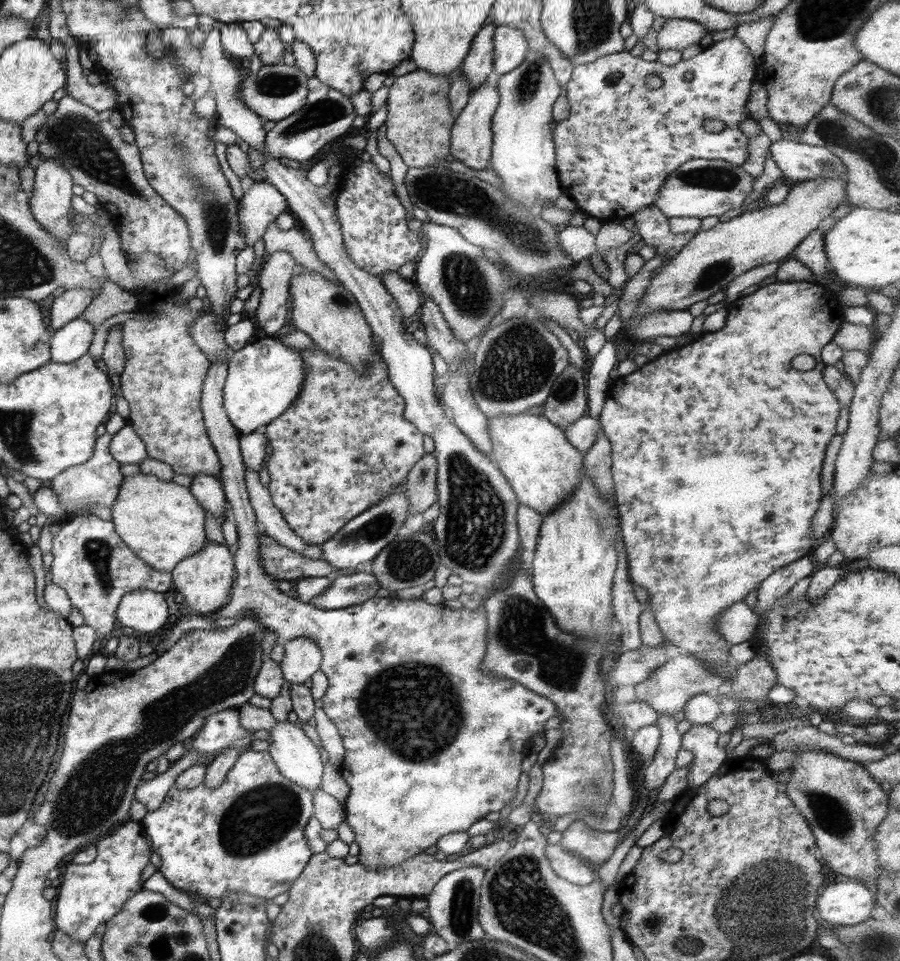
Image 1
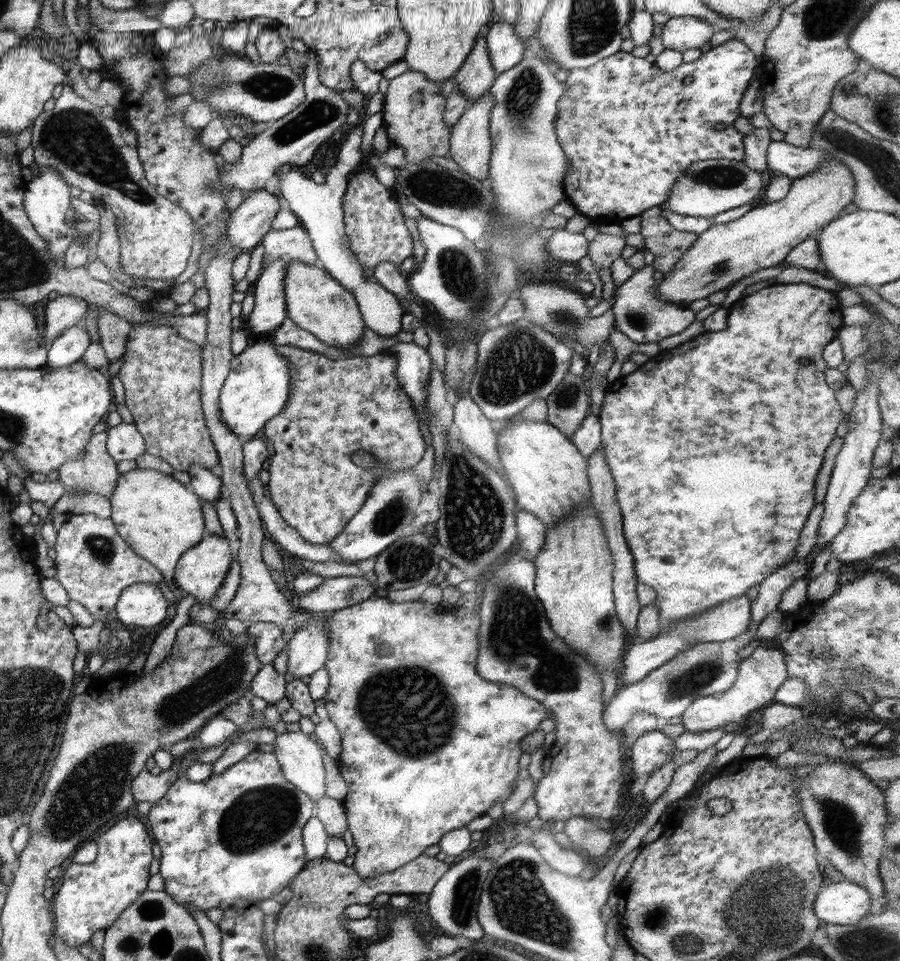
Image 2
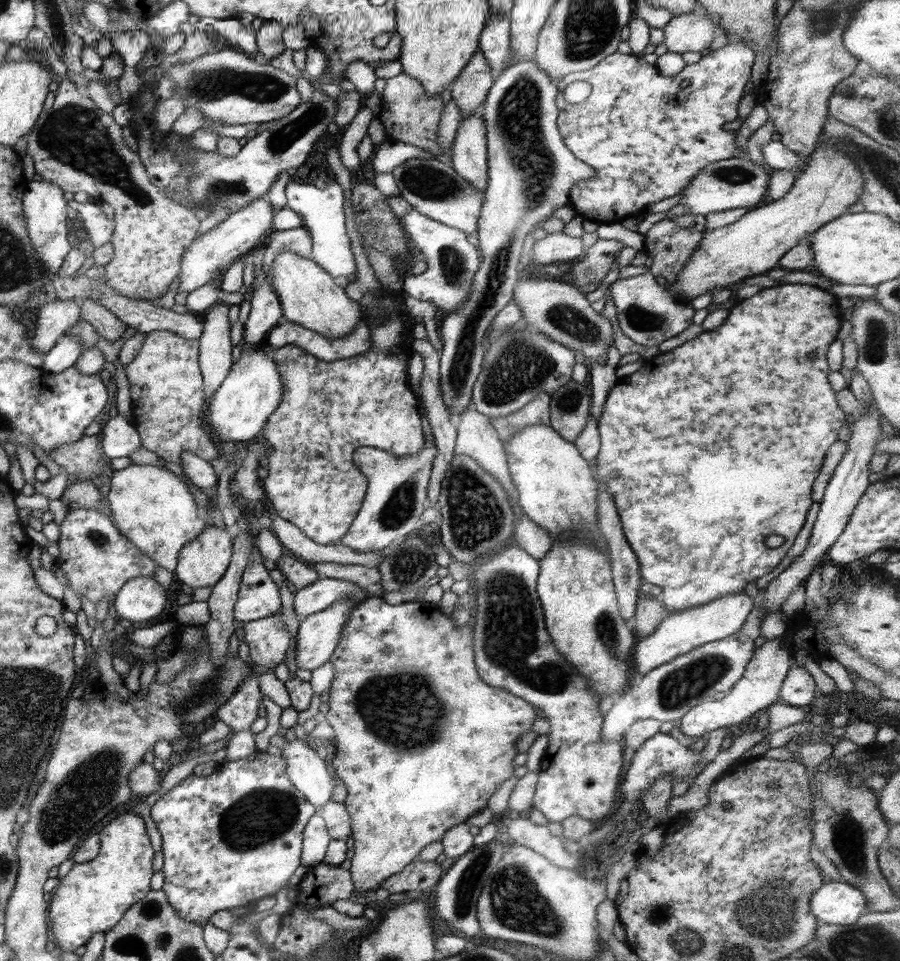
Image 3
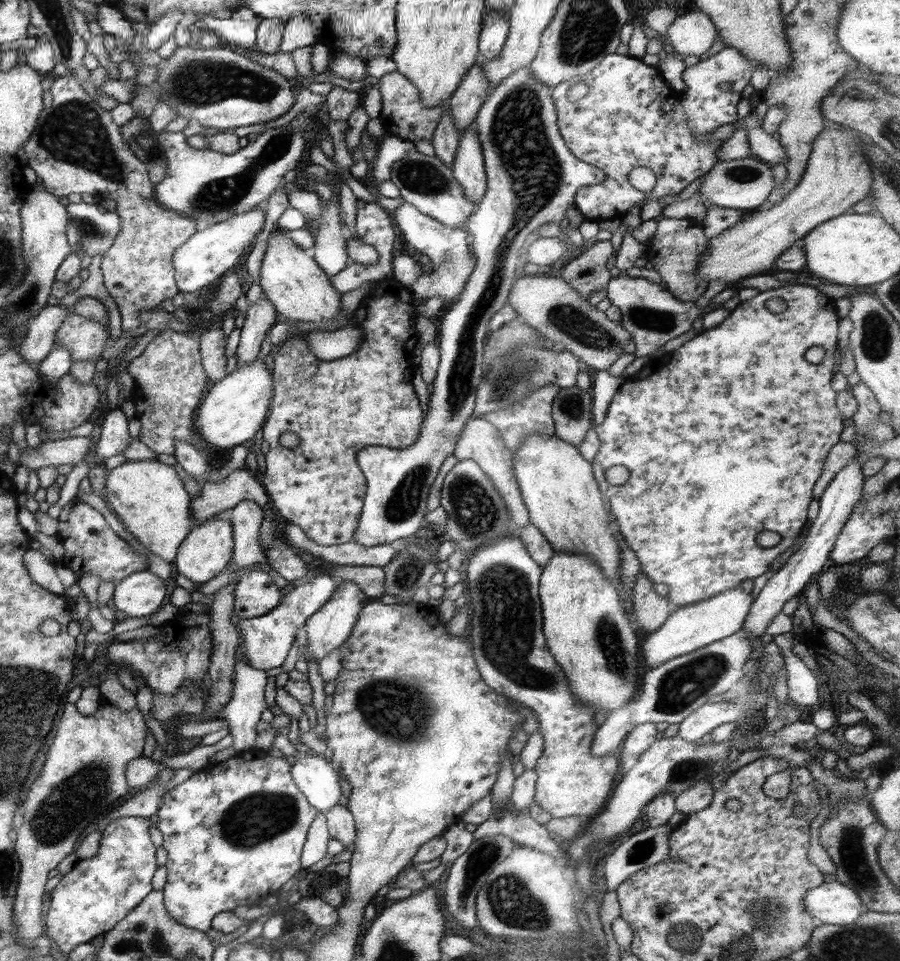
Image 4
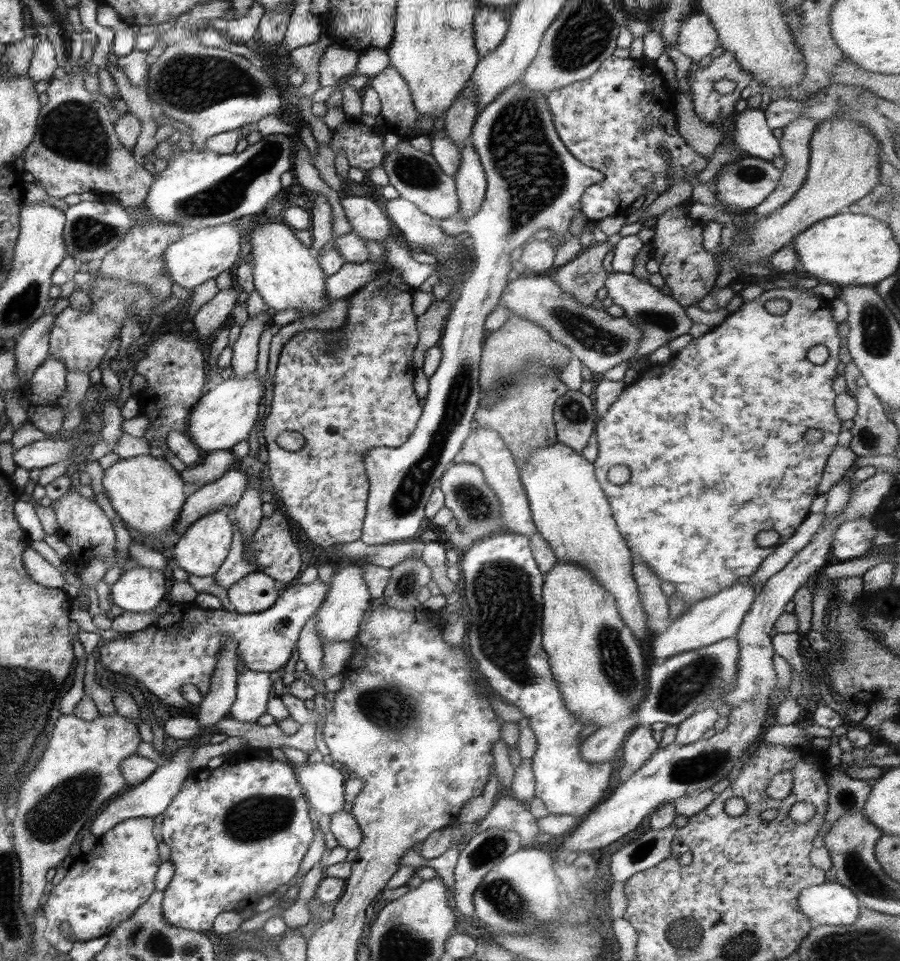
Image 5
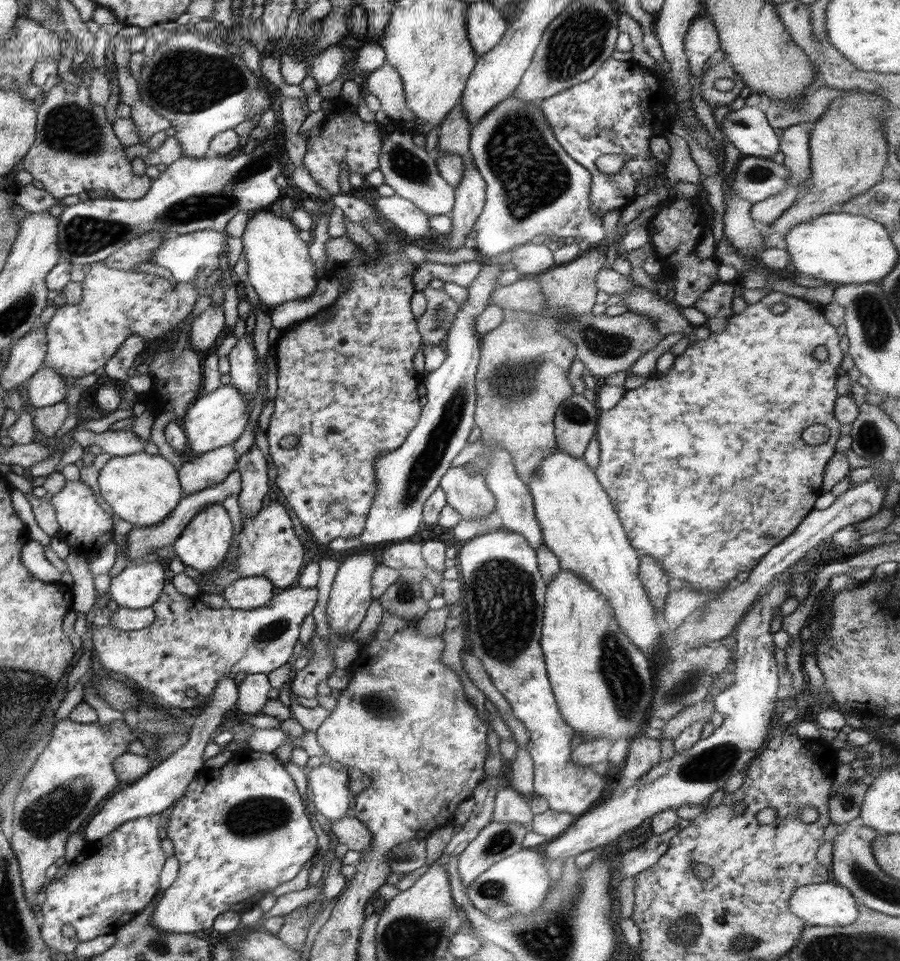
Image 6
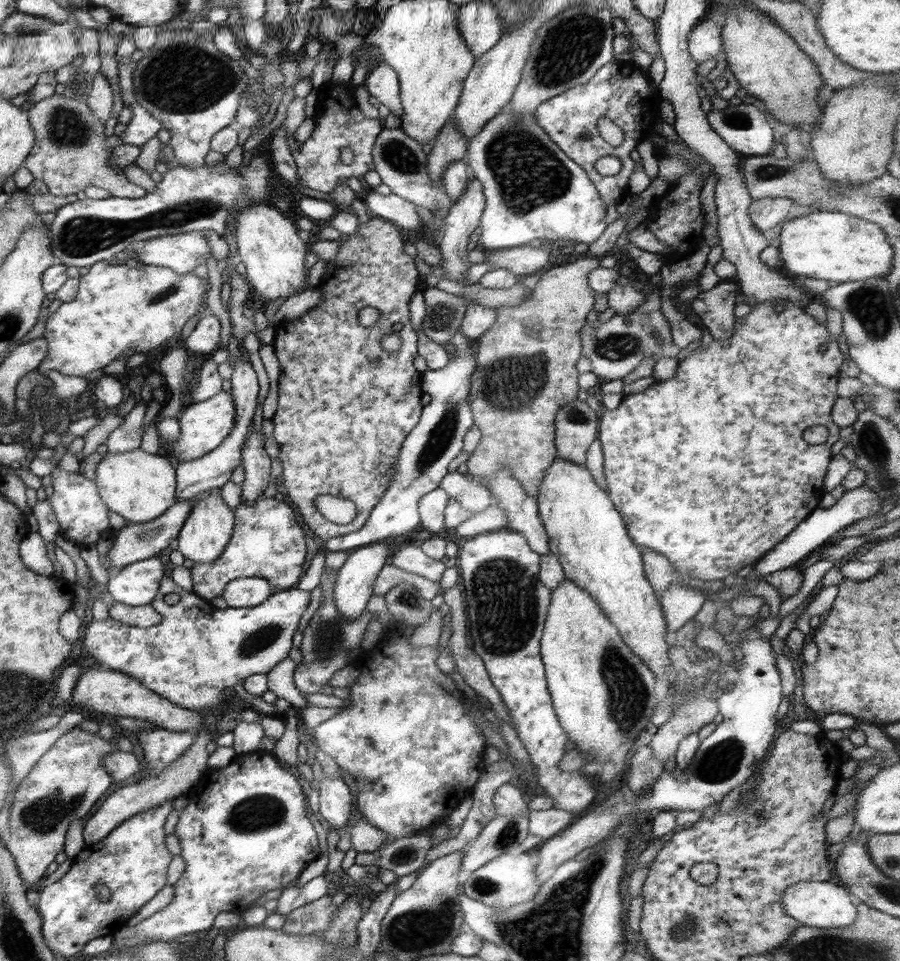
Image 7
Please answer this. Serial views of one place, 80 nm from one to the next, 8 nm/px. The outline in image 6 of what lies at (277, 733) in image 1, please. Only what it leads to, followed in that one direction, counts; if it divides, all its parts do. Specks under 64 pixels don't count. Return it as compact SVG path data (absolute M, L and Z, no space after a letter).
M327 764L311 768L307 785L311 789L310 807L319 819L335 822L347 815L350 794L346 788L346 773L344 769L332 769Z

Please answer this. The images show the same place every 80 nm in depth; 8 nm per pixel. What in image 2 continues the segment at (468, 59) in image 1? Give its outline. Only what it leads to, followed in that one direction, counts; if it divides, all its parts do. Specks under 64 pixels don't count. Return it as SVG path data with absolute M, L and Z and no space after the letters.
M480 34L475 45L463 61L461 68L452 76L454 88L467 99L468 105L473 105L477 99L490 90L496 72L491 66L485 43L485 36Z

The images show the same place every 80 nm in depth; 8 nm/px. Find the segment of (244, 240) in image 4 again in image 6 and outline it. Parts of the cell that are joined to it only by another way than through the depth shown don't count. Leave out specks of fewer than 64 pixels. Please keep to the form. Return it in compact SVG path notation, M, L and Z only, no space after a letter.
M197 230L179 235L177 238L165 239L161 242L161 246L150 252L150 262L169 270L176 282L192 283L196 274L209 276L218 267L219 254L223 250L227 251L227 237L225 231Z

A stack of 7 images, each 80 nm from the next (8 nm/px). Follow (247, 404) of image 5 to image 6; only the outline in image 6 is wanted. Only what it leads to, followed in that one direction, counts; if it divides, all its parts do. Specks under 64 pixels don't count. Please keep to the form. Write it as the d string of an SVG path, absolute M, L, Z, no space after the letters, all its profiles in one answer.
M221 385L211 393L200 394L189 405L182 416L180 425L187 439L187 458L199 457L201 454L223 446L233 445L235 439L243 434L248 421L248 415L253 406L253 398L246 398L232 386Z

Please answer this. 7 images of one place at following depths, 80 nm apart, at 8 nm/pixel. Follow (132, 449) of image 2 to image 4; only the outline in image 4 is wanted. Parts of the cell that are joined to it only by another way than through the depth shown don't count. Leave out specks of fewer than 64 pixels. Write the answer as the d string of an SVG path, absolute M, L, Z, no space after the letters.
M118 406L103 416L101 436L95 444L95 459L123 454L123 450L129 446L129 440L132 439L128 432L127 421Z

